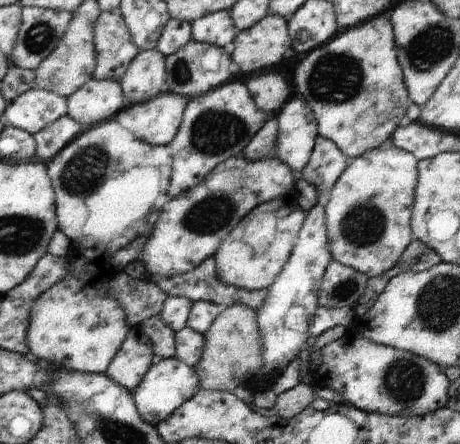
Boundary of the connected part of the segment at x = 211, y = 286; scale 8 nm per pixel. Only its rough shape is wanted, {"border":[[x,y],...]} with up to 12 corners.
{"border":[[216,260],[171,278],[150,276],[172,297],[259,312],[267,290],[223,284]]}

